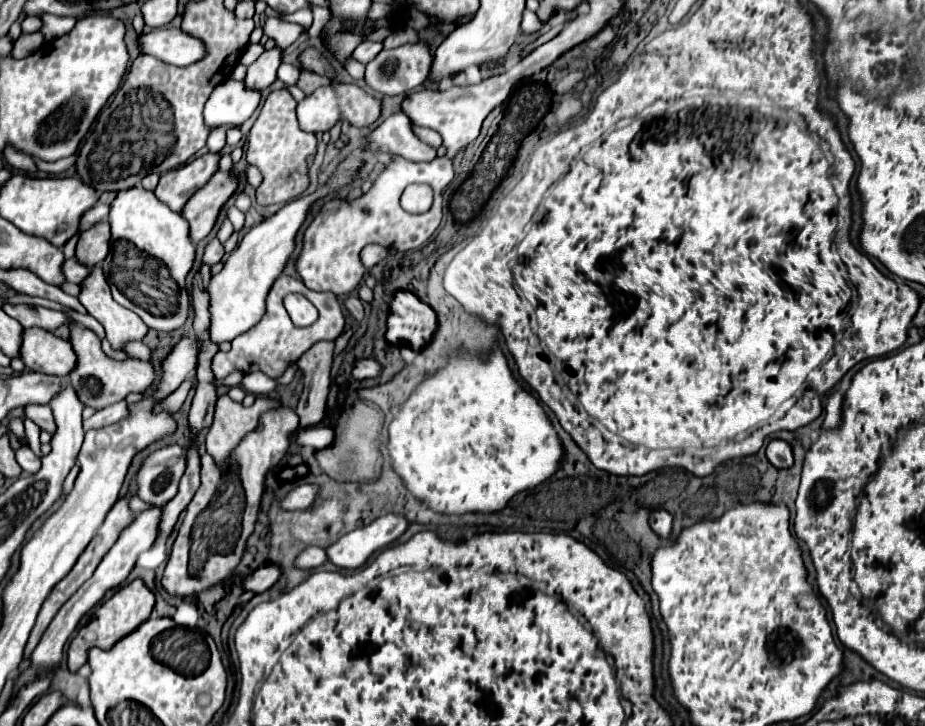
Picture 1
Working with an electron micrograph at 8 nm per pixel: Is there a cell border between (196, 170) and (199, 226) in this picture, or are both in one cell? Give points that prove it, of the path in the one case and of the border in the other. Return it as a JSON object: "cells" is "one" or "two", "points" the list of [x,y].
{"cells":"two","points":[[181,213],[186,202],[189,202],[190,196],[199,189],[202,189],[202,186],[205,186],[206,182],[209,182],[210,178],[217,171]]}

